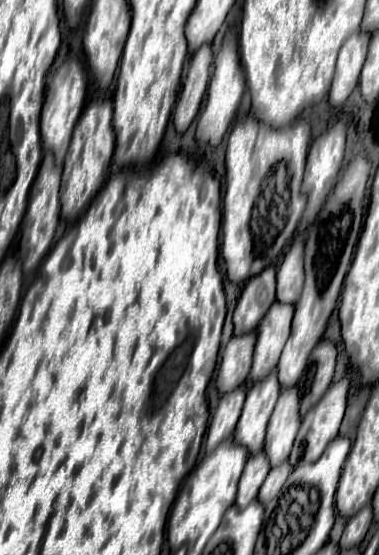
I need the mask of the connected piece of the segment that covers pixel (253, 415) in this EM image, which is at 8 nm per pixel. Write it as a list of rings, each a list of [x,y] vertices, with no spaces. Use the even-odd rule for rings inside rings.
[[[274,370],[264,380],[252,382],[246,390],[246,402],[234,430],[234,442],[246,446],[250,454],[256,454],[264,448],[266,424],[278,400],[278,392],[280,382]]]

